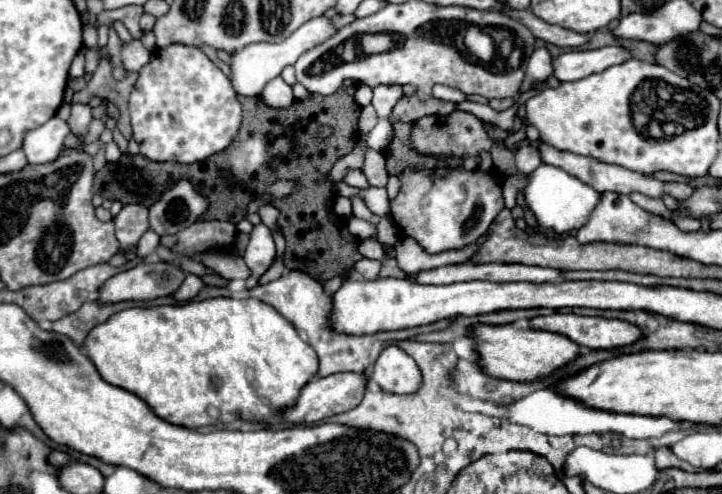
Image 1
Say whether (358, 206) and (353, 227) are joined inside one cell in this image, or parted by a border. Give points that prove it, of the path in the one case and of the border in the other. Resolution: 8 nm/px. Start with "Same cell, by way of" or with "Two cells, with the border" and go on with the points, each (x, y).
Two cells, with the border (351, 214), (354, 214), (356, 217), (362, 219), (367, 219), (368, 221), (377, 222)

